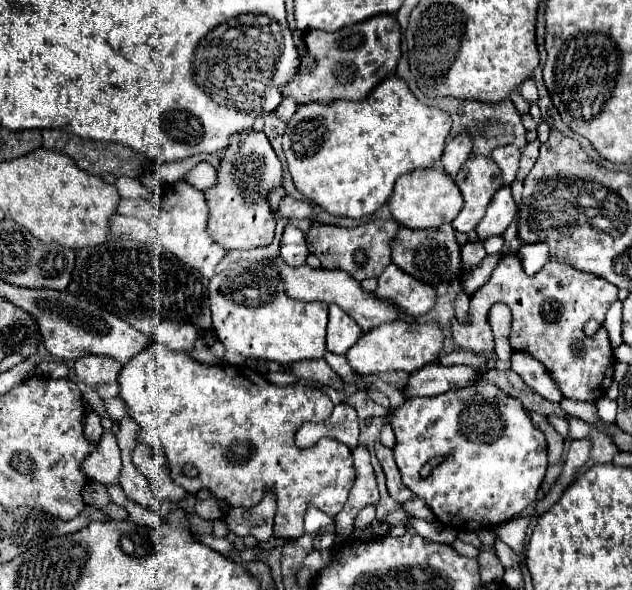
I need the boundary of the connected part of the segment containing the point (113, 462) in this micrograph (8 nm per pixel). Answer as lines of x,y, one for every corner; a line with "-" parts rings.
105,434
99,442
99,448
85,458
83,472
89,480
95,480
103,486
119,484
121,474
121,454
113,434

